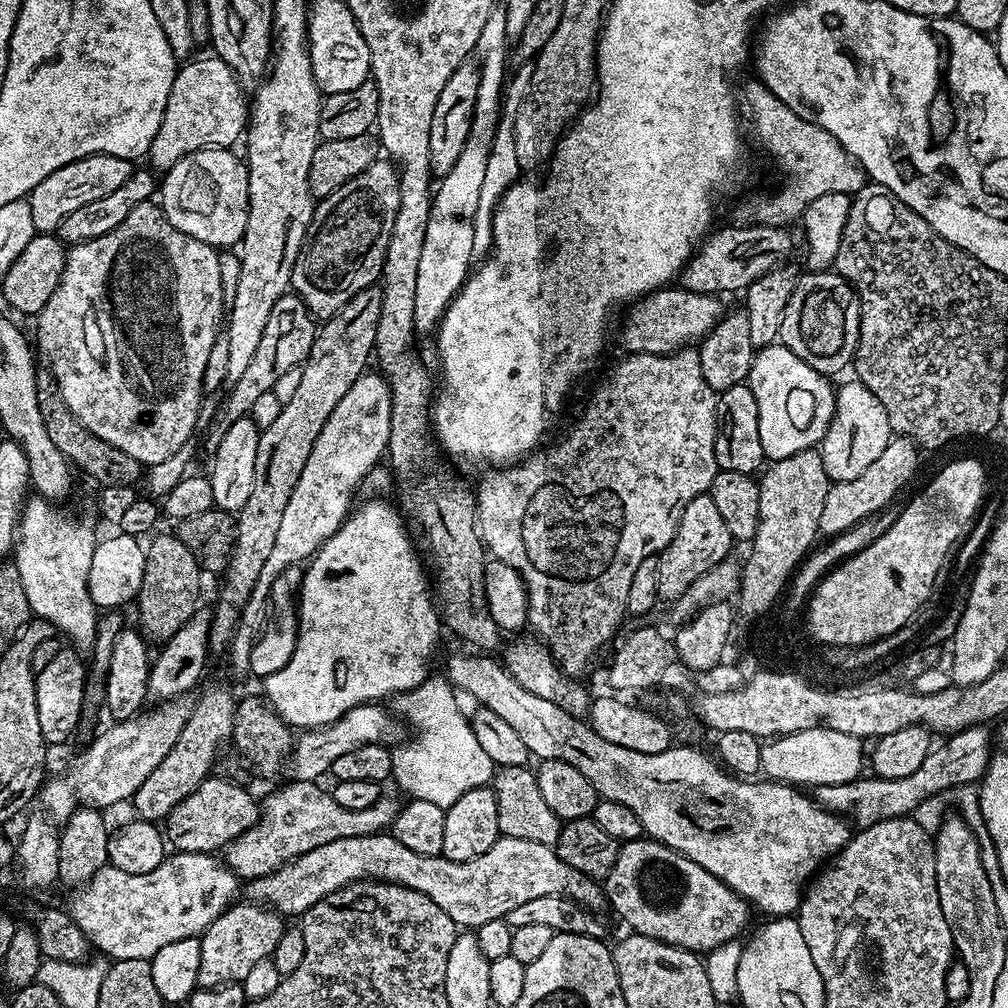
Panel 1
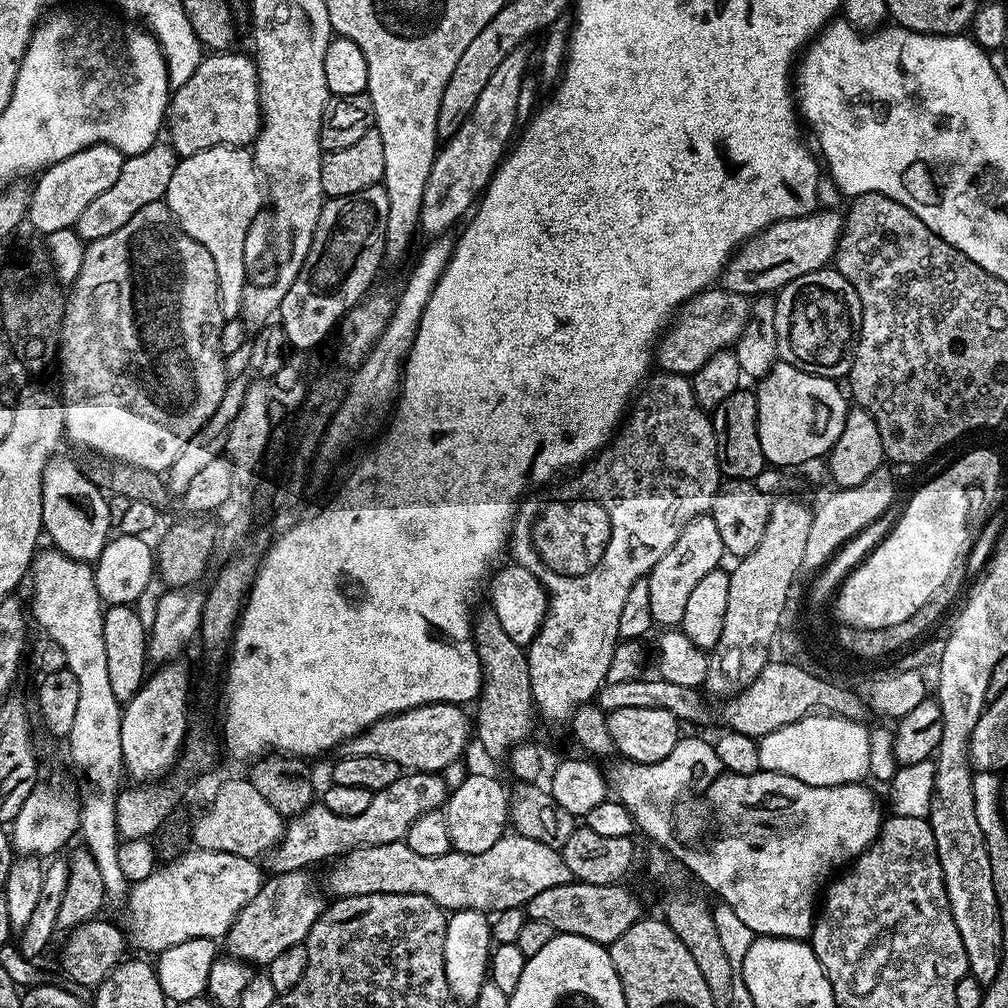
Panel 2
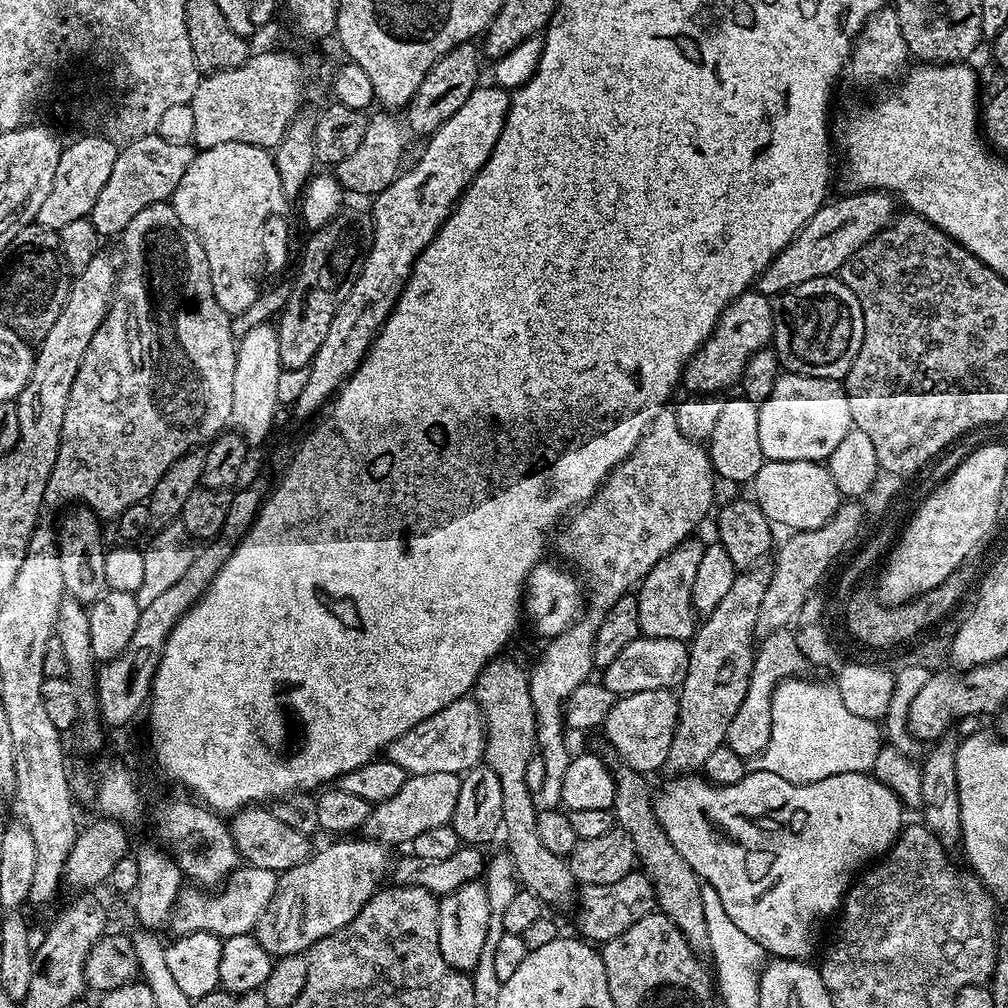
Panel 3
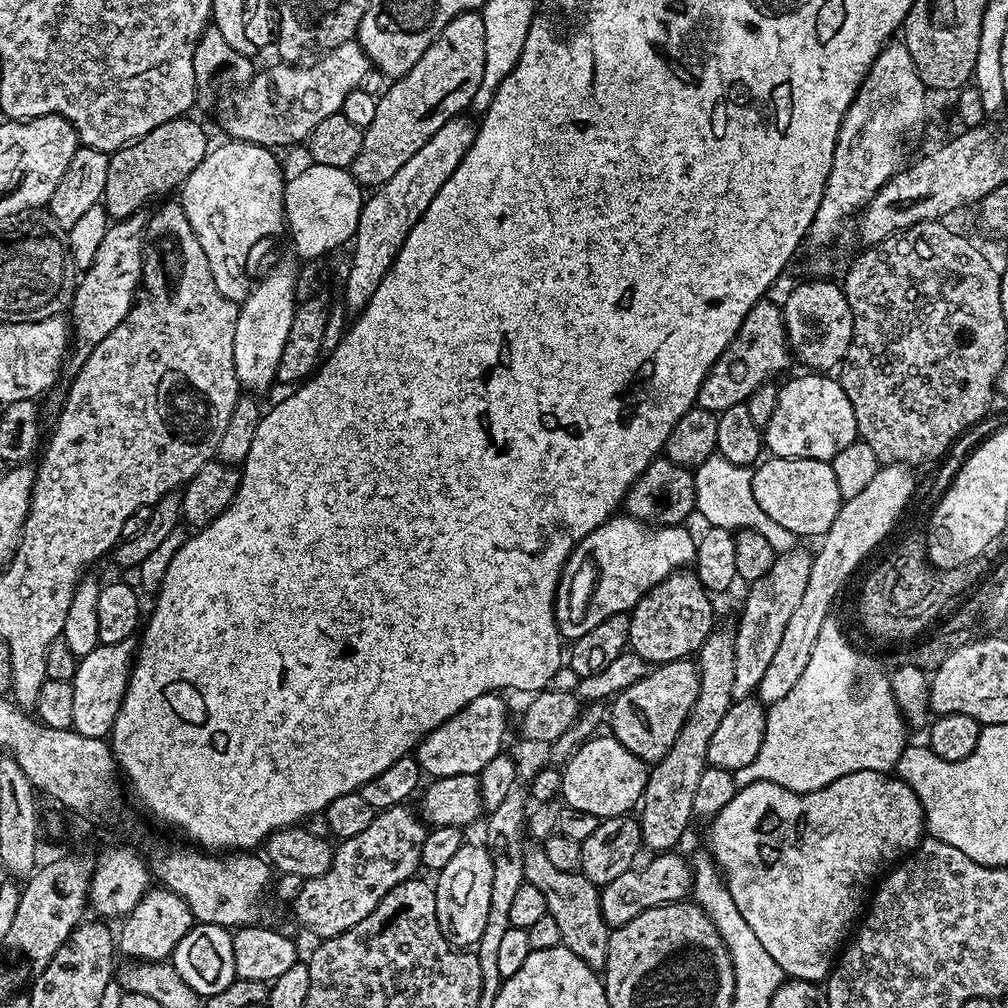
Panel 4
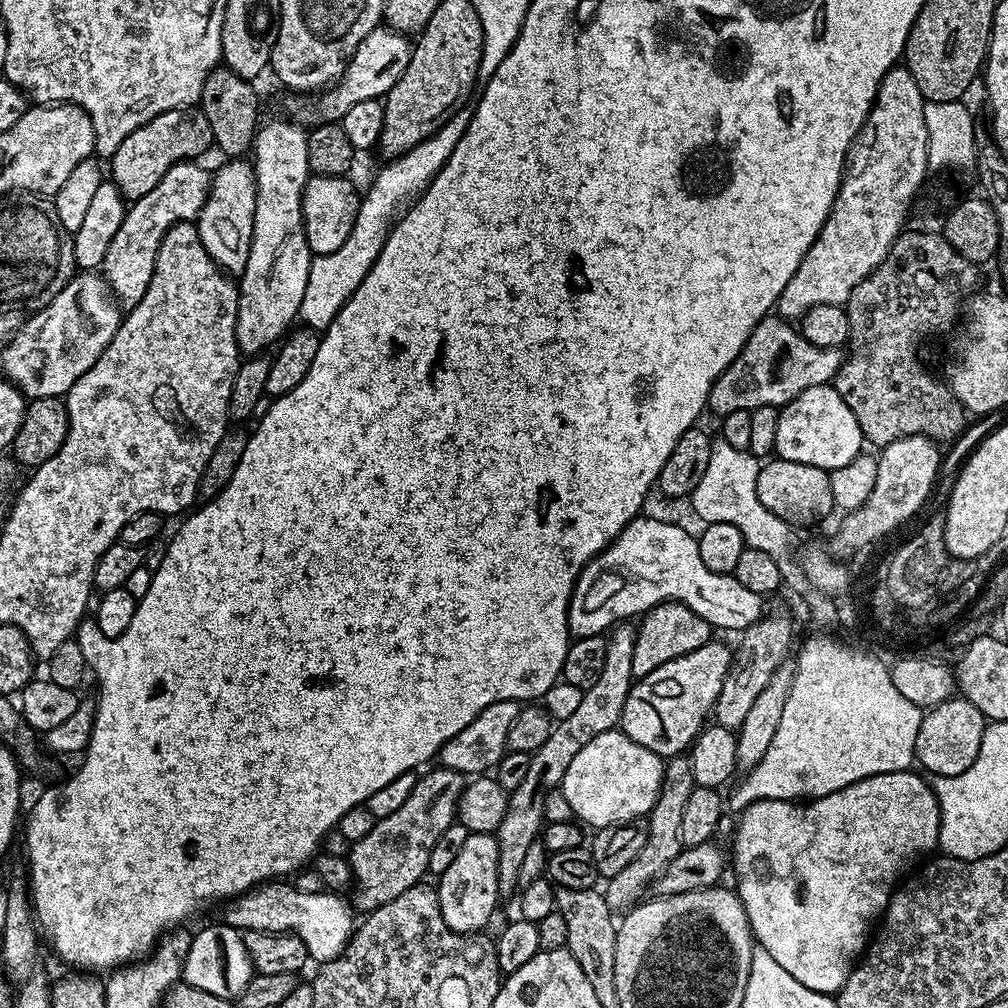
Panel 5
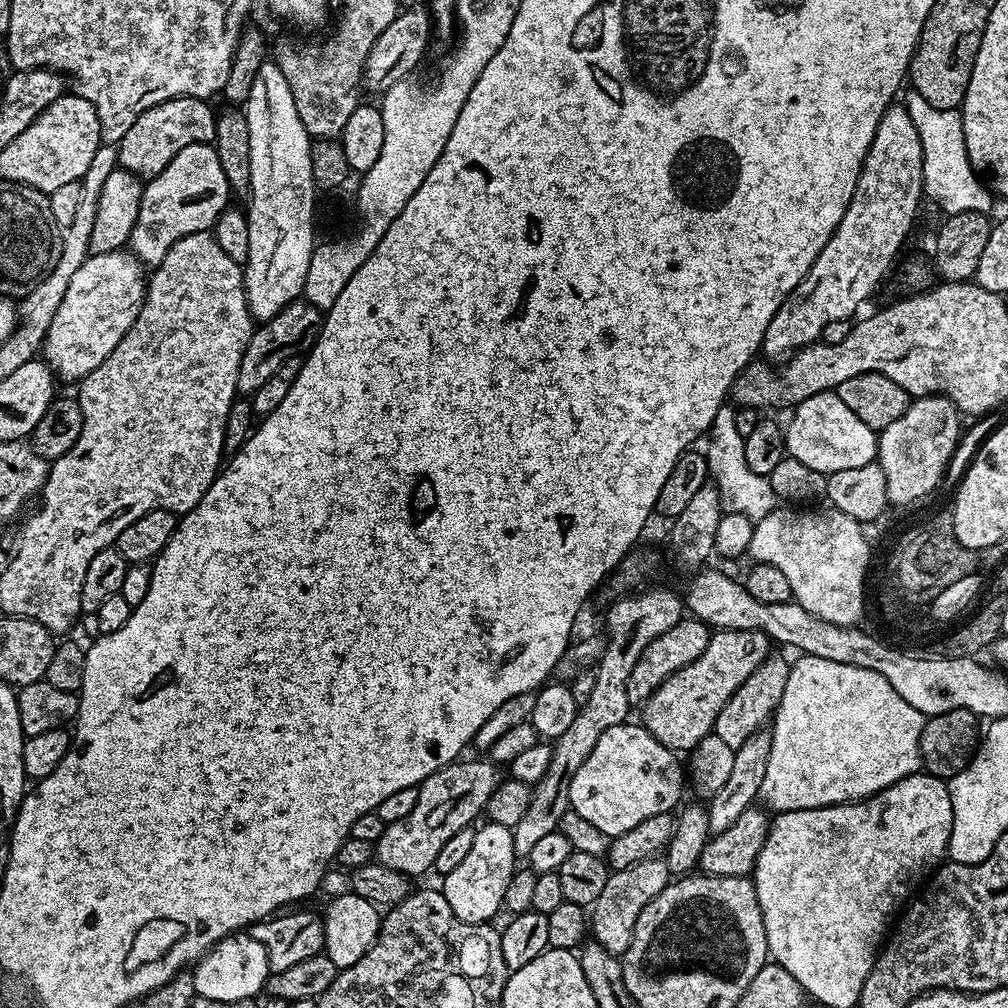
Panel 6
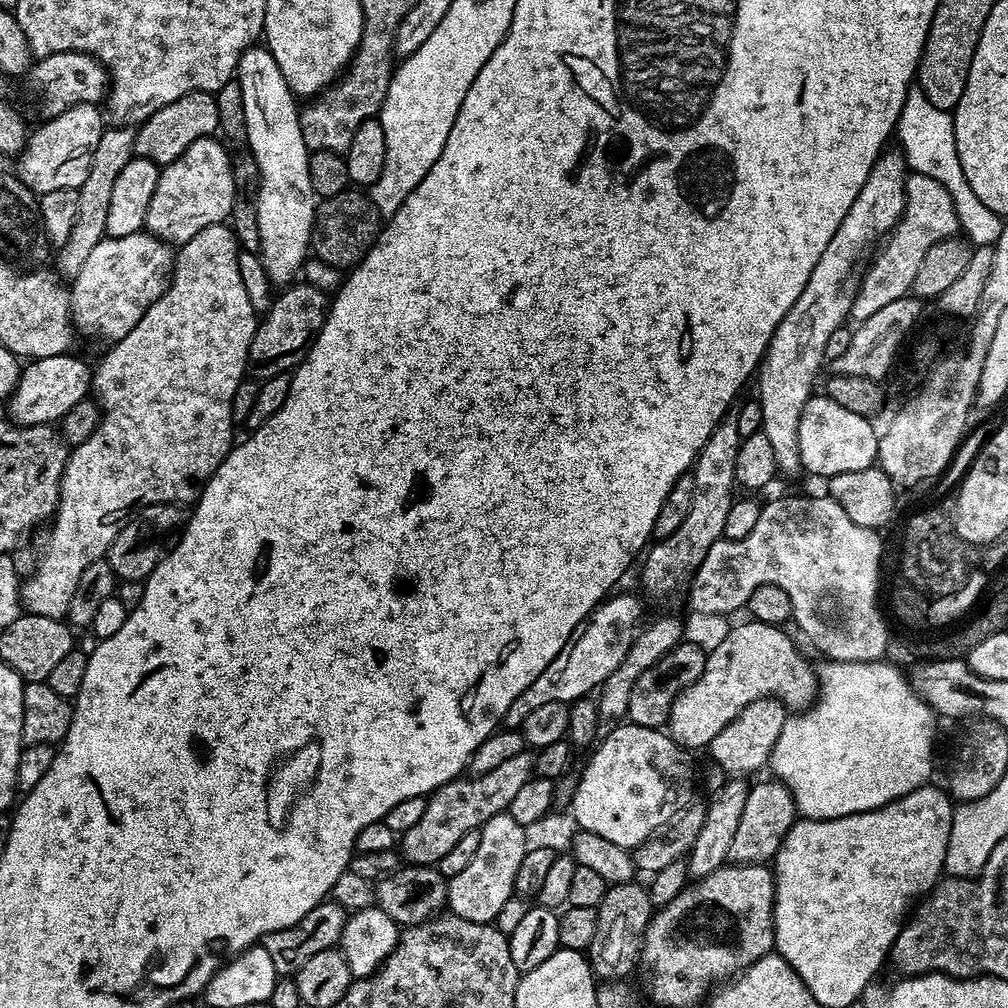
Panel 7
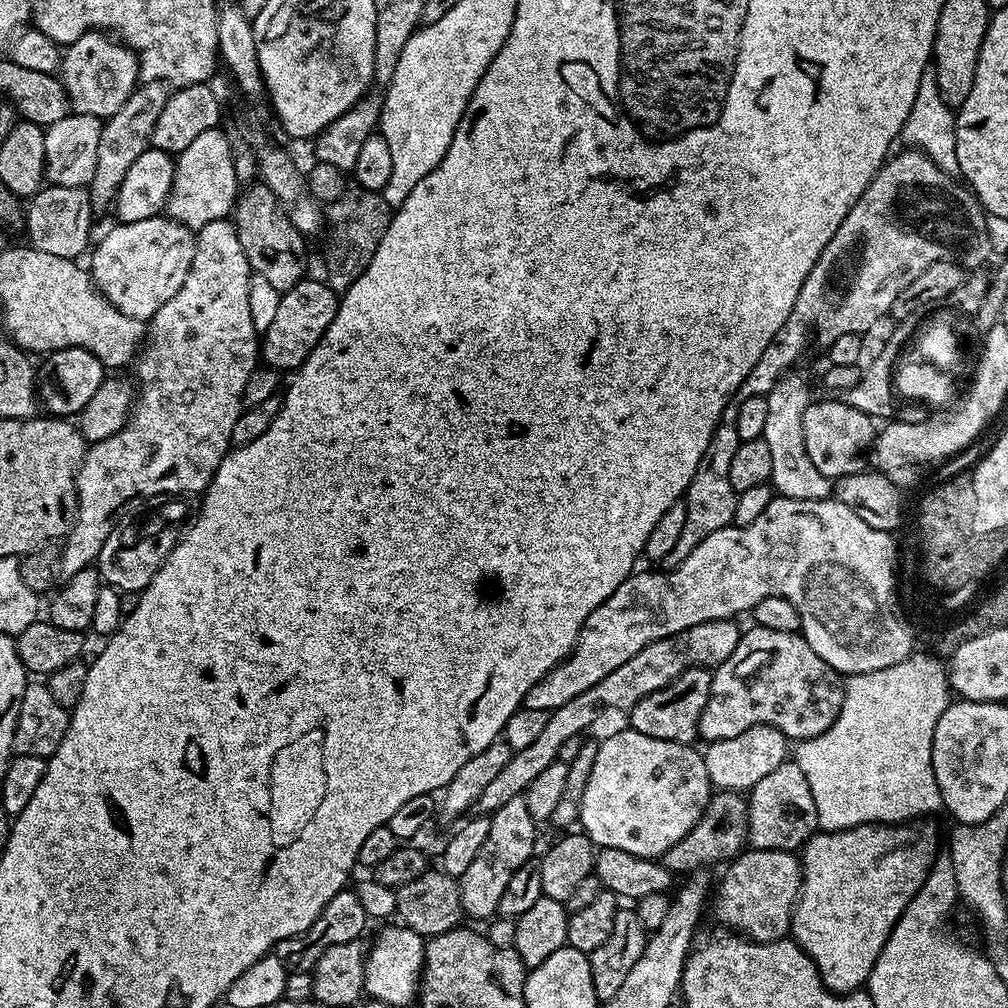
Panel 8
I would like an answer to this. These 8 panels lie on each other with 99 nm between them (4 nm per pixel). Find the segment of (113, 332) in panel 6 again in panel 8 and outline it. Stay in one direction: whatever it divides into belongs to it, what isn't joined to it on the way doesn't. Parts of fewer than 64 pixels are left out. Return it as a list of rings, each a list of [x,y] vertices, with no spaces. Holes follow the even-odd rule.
[[[164,214],[146,218],[146,222],[117,223],[115,227],[101,238],[97,248],[91,249],[92,281],[122,314],[147,322],[186,282],[190,262],[194,262],[196,232]]]

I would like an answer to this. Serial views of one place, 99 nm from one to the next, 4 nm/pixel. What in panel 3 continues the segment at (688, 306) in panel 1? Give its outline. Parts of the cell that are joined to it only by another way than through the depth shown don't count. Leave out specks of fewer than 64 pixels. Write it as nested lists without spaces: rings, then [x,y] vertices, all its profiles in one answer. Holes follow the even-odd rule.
[[[749,290],[743,292],[738,298],[734,298],[718,318],[710,338],[706,338],[706,342],[700,345],[700,349],[685,364],[682,373],[683,387],[688,387],[687,391],[692,394],[720,394],[723,393],[723,388],[728,388],[731,384],[732,387],[739,385],[740,377],[744,375],[746,370],[746,362],[750,362],[750,358],[754,354],[758,354],[763,348],[769,347],[770,341],[773,339],[773,315],[773,301],[759,290]]]

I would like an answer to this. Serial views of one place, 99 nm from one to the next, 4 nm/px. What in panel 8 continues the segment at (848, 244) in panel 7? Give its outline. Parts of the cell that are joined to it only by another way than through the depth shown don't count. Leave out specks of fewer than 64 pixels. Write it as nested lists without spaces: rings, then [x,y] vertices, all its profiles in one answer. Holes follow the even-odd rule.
[[[785,374],[779,382],[768,391],[766,396],[766,430],[762,439],[770,446],[771,469],[770,481],[773,489],[786,498],[799,500],[827,500],[833,495],[834,484],[810,462],[810,454],[806,454],[804,435],[802,434],[802,418],[814,395],[808,384],[796,374]]]

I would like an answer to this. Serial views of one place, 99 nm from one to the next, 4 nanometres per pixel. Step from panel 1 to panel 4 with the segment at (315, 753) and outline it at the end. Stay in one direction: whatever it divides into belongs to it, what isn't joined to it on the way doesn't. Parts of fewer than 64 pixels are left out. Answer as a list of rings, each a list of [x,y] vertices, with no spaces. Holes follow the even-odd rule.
[[[487,692],[474,702],[467,704],[458,714],[454,714],[442,726],[438,726],[416,745],[414,755],[420,763],[421,773],[429,777],[461,776],[480,773],[482,766],[490,762],[490,758],[501,755],[504,735],[508,732],[508,710],[504,706],[503,695]]]

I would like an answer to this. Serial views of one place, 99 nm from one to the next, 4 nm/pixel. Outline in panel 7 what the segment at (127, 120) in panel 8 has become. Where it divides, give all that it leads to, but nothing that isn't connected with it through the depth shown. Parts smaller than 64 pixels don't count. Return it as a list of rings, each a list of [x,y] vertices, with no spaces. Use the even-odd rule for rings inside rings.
[[[108,126],[105,127],[102,138],[98,138],[98,147],[94,150],[94,159],[90,161],[90,174],[86,174],[86,182],[78,190],[78,214],[74,222],[74,230],[70,230],[70,238],[59,245],[56,256],[55,267],[59,269],[65,277],[74,278],[78,270],[82,270],[82,265],[86,263],[86,258],[98,242],[102,242],[108,235],[106,230],[106,214],[110,210],[110,197],[114,191],[114,181],[118,179],[118,174],[122,174],[126,162],[130,162],[136,155],[134,142],[136,133],[128,126]]]

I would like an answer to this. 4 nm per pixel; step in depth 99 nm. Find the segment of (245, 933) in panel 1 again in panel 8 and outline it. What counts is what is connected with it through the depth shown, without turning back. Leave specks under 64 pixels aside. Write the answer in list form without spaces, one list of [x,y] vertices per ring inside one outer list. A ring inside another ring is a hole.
[[[735,619],[711,620],[698,626],[690,626],[673,636],[667,636],[661,640],[650,642],[630,662],[622,662],[614,674],[606,674],[602,682],[590,686],[586,694],[578,694],[578,698],[570,698],[566,706],[558,706],[553,712],[548,714],[548,724],[539,734],[536,741],[526,746],[526,750],[518,750],[512,753],[510,762],[506,762],[503,770],[494,777],[493,781],[482,790],[482,794],[476,799],[475,811],[480,814],[491,814],[496,812],[510,798],[518,798],[528,791],[530,782],[546,770],[546,766],[557,763],[560,758],[560,751],[565,742],[575,736],[584,734],[584,731],[595,722],[600,716],[603,708],[624,708],[631,710],[636,703],[658,690],[662,690],[678,674],[682,674],[691,668],[715,669],[730,654],[734,654],[734,646],[738,646],[742,635],[742,628],[736,625]]]

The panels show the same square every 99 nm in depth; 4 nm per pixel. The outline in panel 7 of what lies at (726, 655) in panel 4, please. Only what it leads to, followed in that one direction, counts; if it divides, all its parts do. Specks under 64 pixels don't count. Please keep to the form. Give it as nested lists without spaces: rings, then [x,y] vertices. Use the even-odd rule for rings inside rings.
[[[639,882],[614,884],[608,887],[602,902],[595,910],[598,918],[598,930],[594,930],[594,942],[590,942],[590,946],[586,949],[588,965],[592,967],[592,975],[601,981],[623,981],[628,978],[624,976],[631,974],[632,967],[637,967],[640,959],[640,947],[644,945],[644,932],[652,920],[654,911],[652,899],[648,897],[647,887],[643,883],[641,885]]]

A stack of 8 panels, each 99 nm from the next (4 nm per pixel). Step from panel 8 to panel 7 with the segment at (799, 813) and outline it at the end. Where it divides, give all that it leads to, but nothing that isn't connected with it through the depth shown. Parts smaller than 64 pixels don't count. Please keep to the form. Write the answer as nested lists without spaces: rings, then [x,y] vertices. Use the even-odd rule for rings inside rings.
[[[775,778],[767,779],[749,787],[746,807],[742,809],[742,819],[738,822],[738,831],[730,842],[728,859],[731,863],[768,864],[775,861],[786,834],[798,819],[798,805],[787,783]]]

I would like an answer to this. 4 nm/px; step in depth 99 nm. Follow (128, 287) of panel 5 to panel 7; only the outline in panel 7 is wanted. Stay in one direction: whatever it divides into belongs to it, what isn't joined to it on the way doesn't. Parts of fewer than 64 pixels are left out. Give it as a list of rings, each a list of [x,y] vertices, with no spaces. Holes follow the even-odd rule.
[[[212,136],[198,138],[198,142],[190,142],[174,162],[160,168],[144,228],[169,246],[185,244],[198,230],[206,230],[211,224],[223,224],[232,215],[232,203],[238,199],[232,173],[233,157],[228,156],[225,145],[217,140]]]

